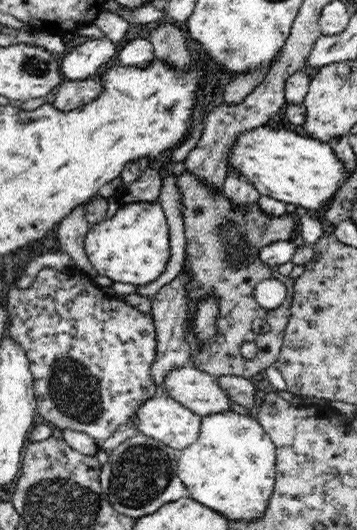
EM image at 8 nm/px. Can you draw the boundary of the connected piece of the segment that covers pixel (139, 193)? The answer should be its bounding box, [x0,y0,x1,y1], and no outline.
[117,170,163,204]

